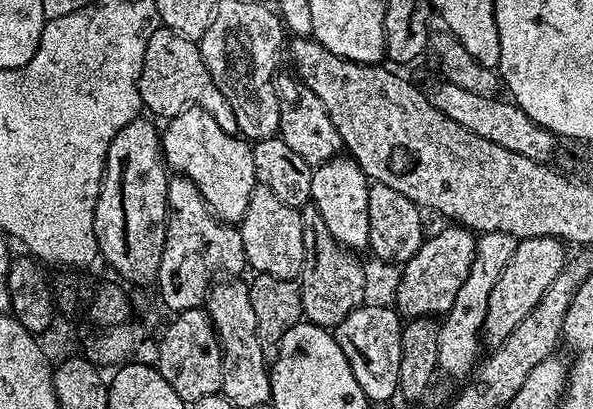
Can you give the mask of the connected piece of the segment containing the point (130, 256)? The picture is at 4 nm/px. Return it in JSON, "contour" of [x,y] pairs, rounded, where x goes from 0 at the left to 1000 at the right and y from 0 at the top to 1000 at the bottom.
{"contour":[[[233,281],[187,340],[160,506],[165,621],[177,626],[179,643],[224,697],[256,699],[263,689],[278,592],[278,479],[285,433],[275,401],[272,325],[256,301],[250,284]]]}

